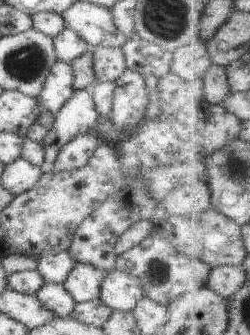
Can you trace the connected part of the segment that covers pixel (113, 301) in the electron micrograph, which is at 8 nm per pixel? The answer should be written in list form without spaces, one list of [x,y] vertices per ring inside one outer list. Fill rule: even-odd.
[[[118,269],[109,271],[102,279],[99,294],[111,310],[121,312],[132,312],[138,301],[144,298],[138,278]]]

